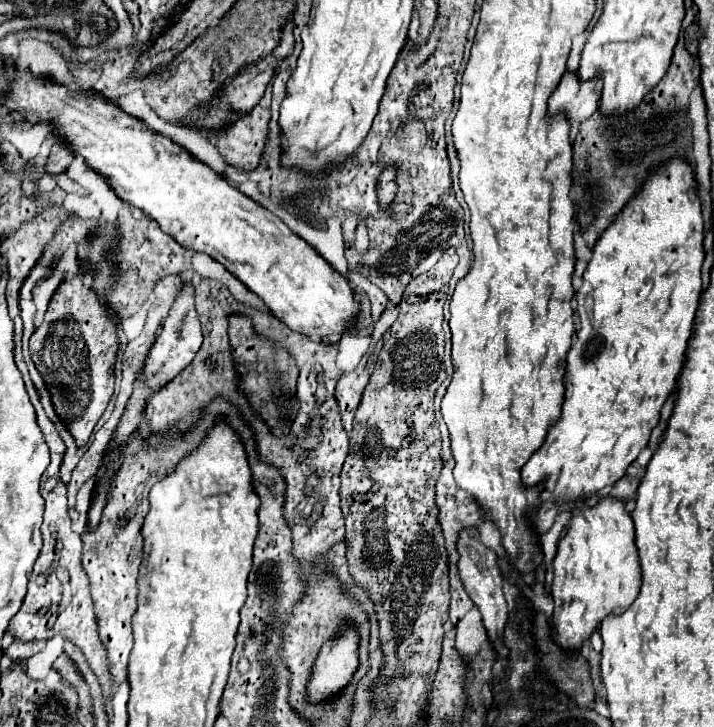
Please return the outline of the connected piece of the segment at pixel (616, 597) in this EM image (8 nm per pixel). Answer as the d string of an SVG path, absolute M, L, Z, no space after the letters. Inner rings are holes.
M602 496L592 506L588 500L578 502L570 510L570 522L566 534L558 542L552 568L554 640L564 650L574 650L600 626L606 614L624 612L638 596L642 566L634 542L634 522L626 502L614 496Z

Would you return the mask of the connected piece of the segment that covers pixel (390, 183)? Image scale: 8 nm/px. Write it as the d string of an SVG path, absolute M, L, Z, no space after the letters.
M386 168L380 176L380 186L378 186L378 196L380 196L380 202L384 206L388 206L394 198L394 192L396 192L396 184L394 184L394 168Z

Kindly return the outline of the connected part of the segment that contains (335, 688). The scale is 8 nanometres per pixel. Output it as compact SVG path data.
M344 630L320 650L308 684L308 700L320 702L336 696L348 684L356 668L358 636L354 630Z

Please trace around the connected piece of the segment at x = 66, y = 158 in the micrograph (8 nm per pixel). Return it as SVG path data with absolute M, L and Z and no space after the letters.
M58 138L58 142L52 146L52 152L50 152L50 156L48 156L46 172L58 174L58 172L66 170L72 160L74 160L74 152L70 150L70 146L66 144L64 138Z

